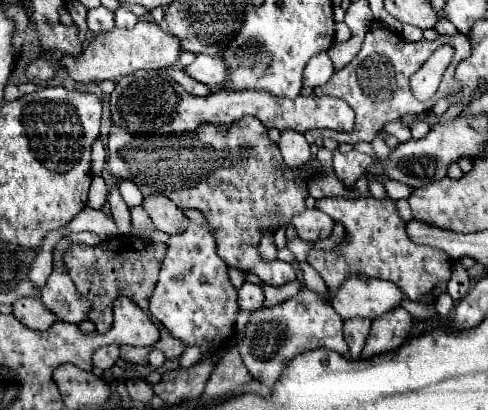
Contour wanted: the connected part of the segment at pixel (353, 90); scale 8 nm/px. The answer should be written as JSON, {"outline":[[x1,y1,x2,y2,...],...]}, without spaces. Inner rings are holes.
{"outline":[[376,21,370,25,370,31,366,33,366,39,362,43,362,57,354,57,344,69,336,71,330,81,322,87,316,89,316,97,320,95,334,95,334,97,340,97,344,99,352,111,356,113,356,121,354,121,354,129,349,132,338,132,329,129,314,129,306,131,304,136,309,144,315,143,315,141,321,138,332,137,336,139,338,143,352,143,356,145,358,141,372,141,374,135,390,121,394,119,400,119,402,115,418,115,418,113,426,113,434,107,434,103,440,99,440,97,446,97,450,93,458,93,460,89,460,83,456,81,454,77,454,71,460,61,468,59,472,53,472,45,470,45,470,39,462,33,454,35,454,37,446,37,446,35,440,35,436,41,416,41,416,43,408,43,404,41,400,35,384,29,384,25,378,25],[442,43,448,43,452,49,454,49,454,57,452,57,452,63,450,67,447,67,442,75,442,83,438,87,438,91,434,93,432,99,428,101,418,101,412,93,410,93,410,77,426,63,426,59,434,53,436,47,440,47]]}

